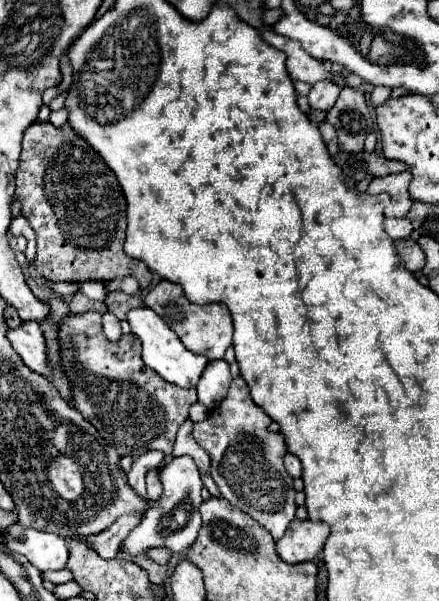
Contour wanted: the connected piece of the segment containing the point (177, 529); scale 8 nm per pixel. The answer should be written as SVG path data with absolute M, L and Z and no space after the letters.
M190 456L174 458L170 464L166 464L160 470L162 480L162 500L152 502L142 518L142 522L126 536L126 540L120 544L120 552L130 556L142 556L150 548L170 548L172 552L184 552L190 548L192 540L196 540L200 530L200 504L202 504L202 480L198 474L198 466Z

